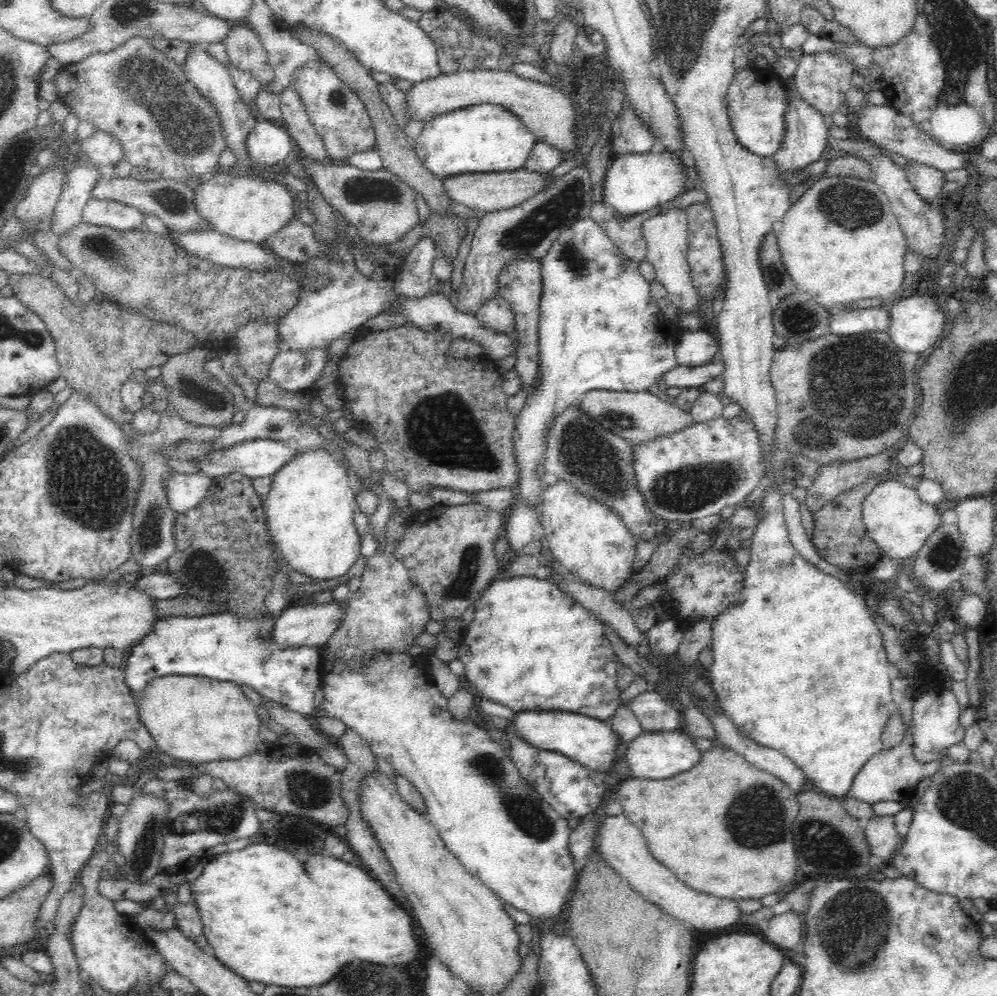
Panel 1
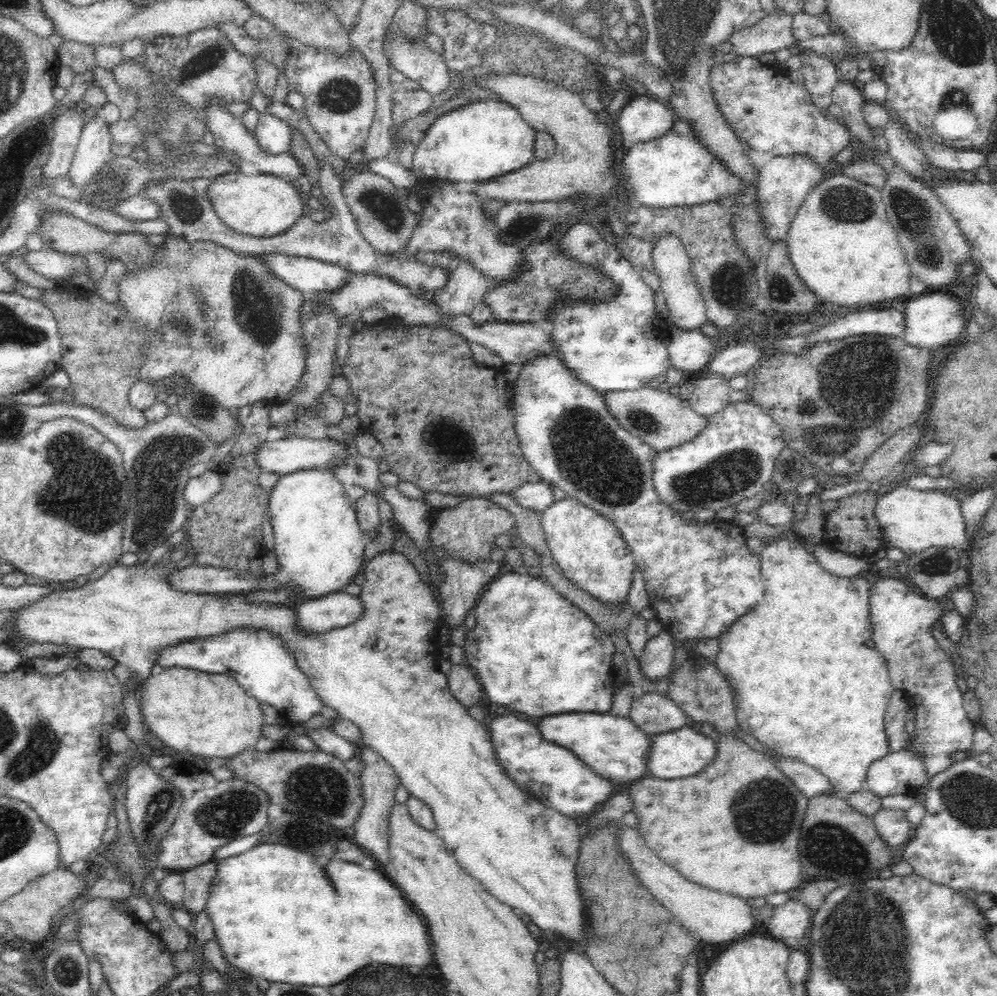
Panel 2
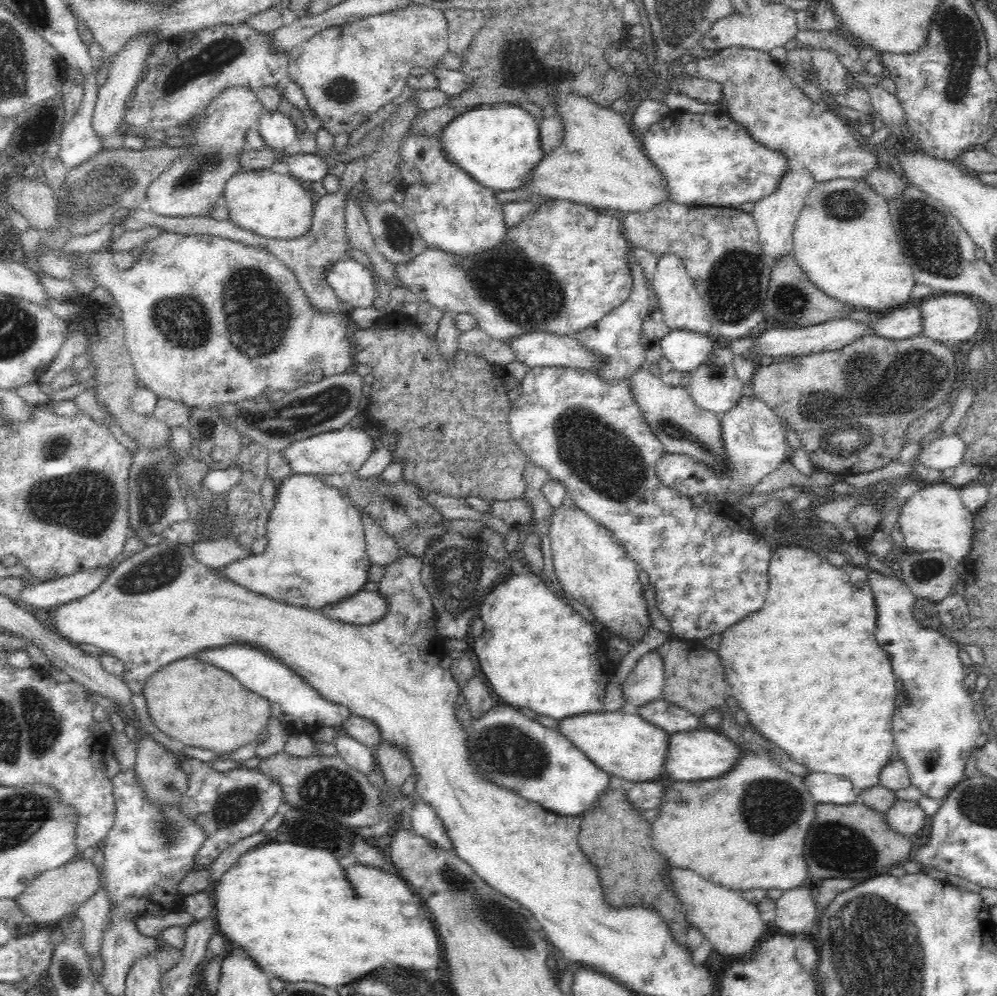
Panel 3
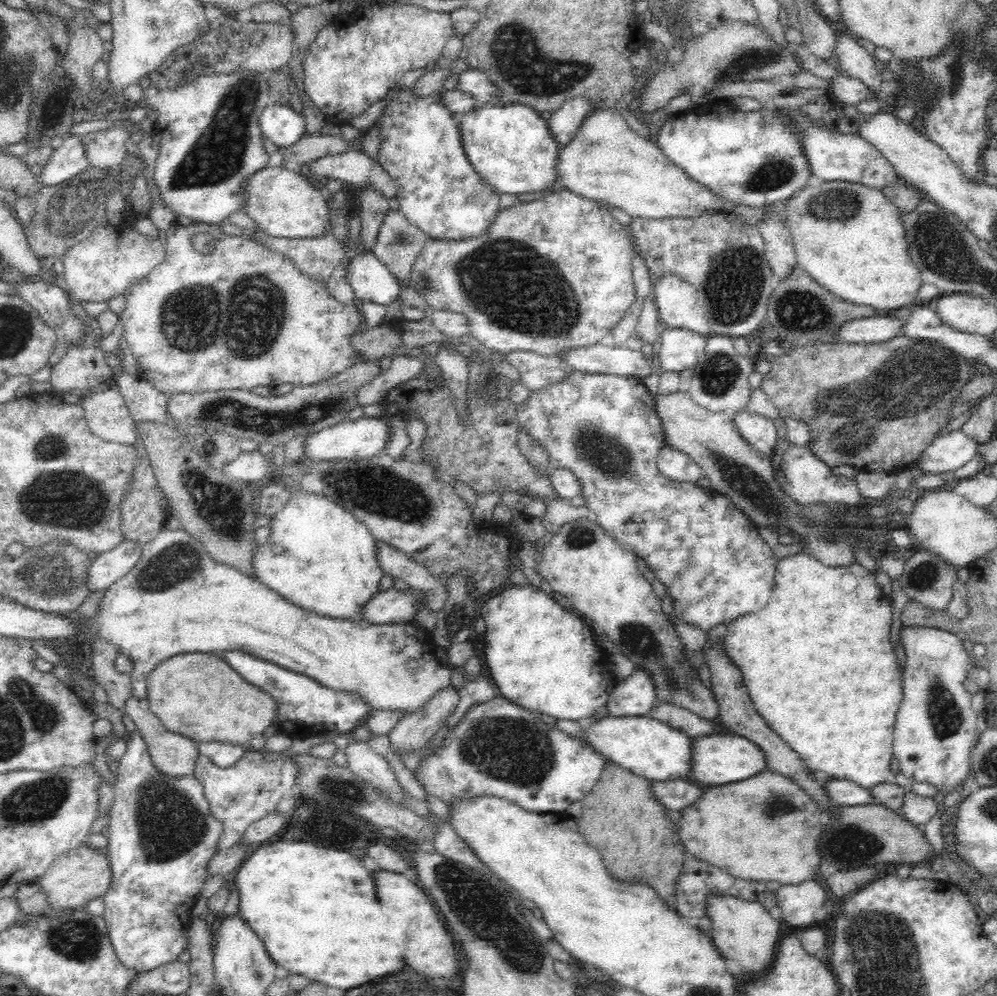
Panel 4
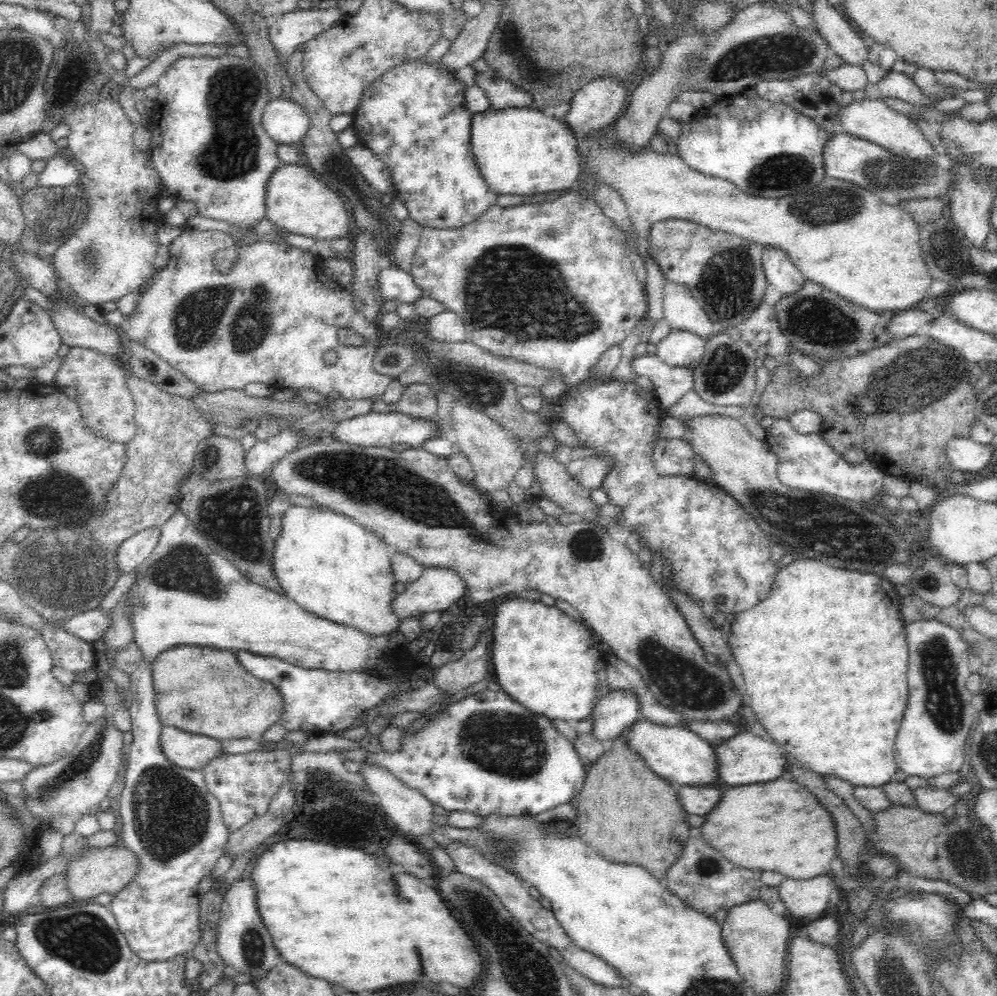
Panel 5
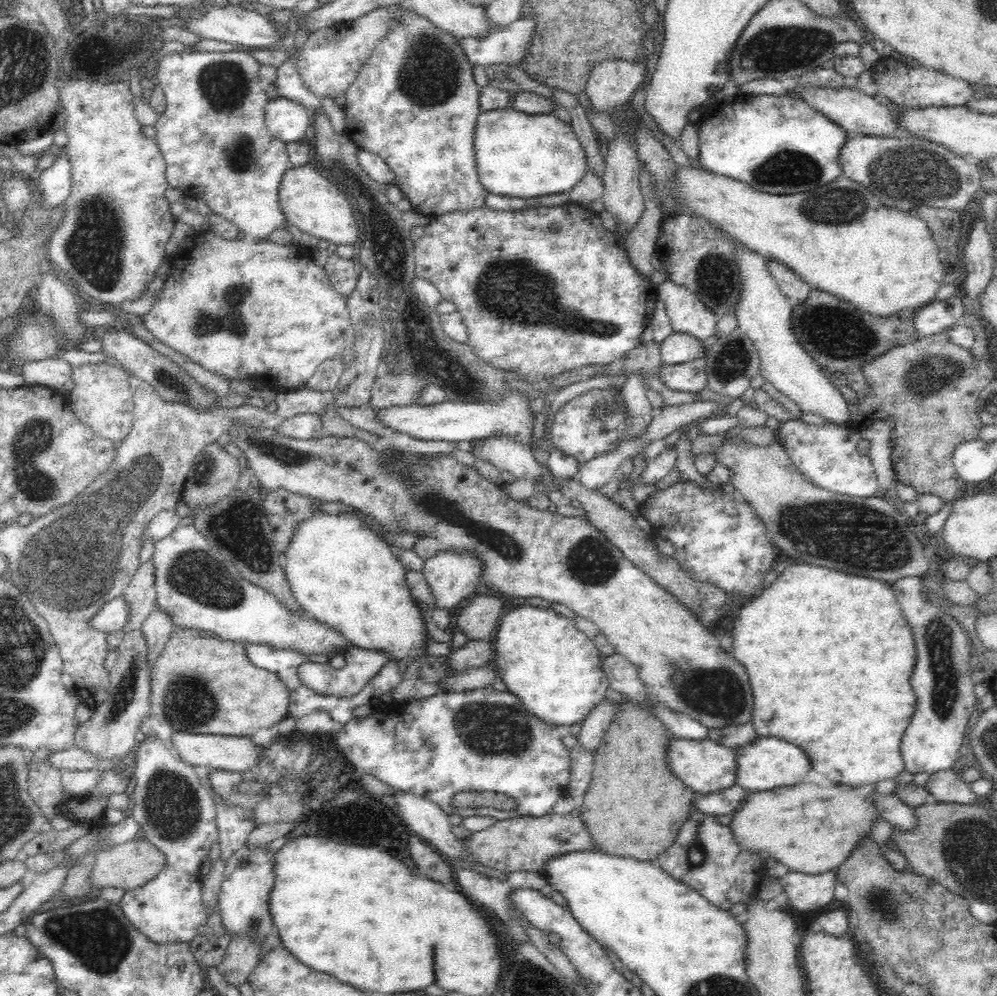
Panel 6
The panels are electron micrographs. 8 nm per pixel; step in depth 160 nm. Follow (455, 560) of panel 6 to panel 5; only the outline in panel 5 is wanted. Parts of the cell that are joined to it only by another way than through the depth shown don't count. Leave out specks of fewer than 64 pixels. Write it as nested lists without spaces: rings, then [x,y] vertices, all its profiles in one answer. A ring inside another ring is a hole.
[[[425,568],[421,578],[390,600],[390,611],[403,621],[426,612],[444,611],[466,594],[466,586],[448,568]]]

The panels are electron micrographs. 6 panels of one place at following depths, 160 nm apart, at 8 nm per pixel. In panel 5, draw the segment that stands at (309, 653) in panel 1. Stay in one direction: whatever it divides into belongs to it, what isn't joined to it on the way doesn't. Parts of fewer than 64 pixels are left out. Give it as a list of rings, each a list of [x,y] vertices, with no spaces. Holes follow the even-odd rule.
[[[234,651],[236,659],[256,679],[270,681],[279,690],[285,710],[278,719],[288,732],[302,730],[308,734],[341,732],[355,727],[368,710],[393,696],[399,677],[393,683],[370,677],[366,673],[342,673],[324,669],[307,669],[286,663],[271,656],[258,656],[248,651]]]

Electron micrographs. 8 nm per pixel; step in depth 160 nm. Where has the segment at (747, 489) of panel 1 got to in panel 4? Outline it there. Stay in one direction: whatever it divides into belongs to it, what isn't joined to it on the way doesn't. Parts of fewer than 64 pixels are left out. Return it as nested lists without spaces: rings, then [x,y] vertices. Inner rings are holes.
[[[740,410],[732,414],[732,421],[738,429],[738,435],[746,440],[750,448],[763,458],[772,458],[774,448],[778,446],[778,435],[771,419],[758,413]],[[664,446],[657,459],[658,471],[676,484],[688,482],[697,484],[704,477],[702,469],[698,467],[684,452],[673,450],[670,446]]]

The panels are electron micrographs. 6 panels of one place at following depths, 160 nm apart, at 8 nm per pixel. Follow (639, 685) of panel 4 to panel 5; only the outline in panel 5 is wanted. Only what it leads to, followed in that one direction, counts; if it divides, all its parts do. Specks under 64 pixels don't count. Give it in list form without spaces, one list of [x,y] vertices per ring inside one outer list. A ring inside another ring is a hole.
[[[611,690],[594,707],[594,730],[592,734],[604,742],[611,743],[626,728],[634,725],[641,711],[641,704],[631,690]]]

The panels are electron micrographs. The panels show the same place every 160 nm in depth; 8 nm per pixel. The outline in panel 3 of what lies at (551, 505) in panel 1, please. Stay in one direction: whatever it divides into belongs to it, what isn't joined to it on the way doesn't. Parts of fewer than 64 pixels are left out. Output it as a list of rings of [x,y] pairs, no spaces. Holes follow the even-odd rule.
[[[562,504],[554,508],[550,516],[548,535],[552,560],[562,590],[590,608],[609,631],[625,638],[630,646],[636,644],[644,636],[646,628],[651,626],[637,564],[612,536],[610,529],[596,523],[578,506],[567,508]]]

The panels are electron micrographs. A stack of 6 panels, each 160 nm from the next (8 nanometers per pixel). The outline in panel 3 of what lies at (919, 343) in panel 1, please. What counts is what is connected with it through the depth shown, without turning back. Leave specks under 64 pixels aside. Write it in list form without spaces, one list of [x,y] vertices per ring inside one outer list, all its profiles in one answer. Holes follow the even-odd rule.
[[[964,294],[924,298],[918,303],[922,317],[922,330],[918,335],[946,346],[969,340],[980,326],[981,308],[980,302]]]

